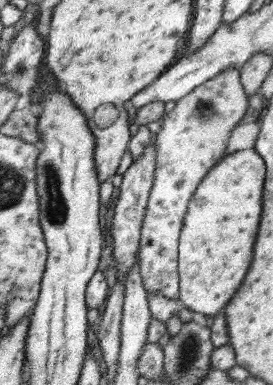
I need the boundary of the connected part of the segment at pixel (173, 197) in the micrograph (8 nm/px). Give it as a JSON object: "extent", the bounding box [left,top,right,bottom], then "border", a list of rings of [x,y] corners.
{"extent":[138,67,248,299],"border":[[[230,67],[176,101],[176,107],[163,118],[160,131],[152,139],[157,154],[154,185],[146,204],[138,253],[147,296],[149,292],[162,292],[167,299],[179,299],[179,237],[188,203],[206,174],[218,164],[232,129],[246,110],[248,95],[241,83],[240,70]]]}

